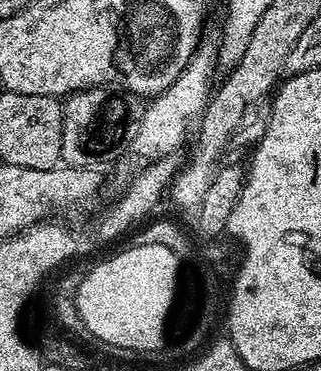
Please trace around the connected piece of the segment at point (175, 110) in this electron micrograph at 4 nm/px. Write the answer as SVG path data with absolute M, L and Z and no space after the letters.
M208 41L202 42L191 57L187 69L179 73L179 77L161 95L152 96L146 106L139 133L133 138L131 151L134 151L141 161L163 159L174 154L173 150L185 139L189 131L189 122L196 120L202 114L211 98L211 88L214 86L213 71L218 70L216 46Z

